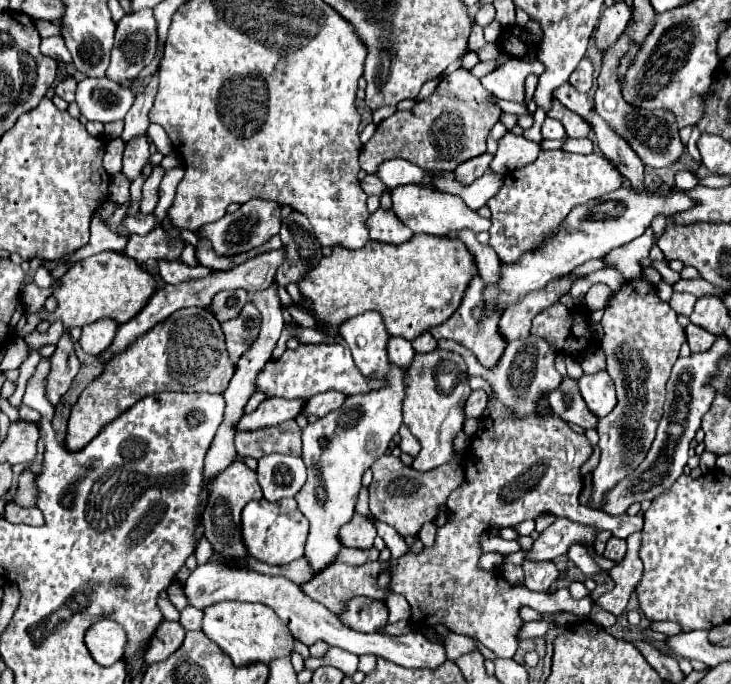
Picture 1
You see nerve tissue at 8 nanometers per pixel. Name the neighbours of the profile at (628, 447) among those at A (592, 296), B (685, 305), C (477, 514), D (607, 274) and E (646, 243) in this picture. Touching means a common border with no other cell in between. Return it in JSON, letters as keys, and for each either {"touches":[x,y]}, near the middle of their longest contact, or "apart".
{"A":{"touches":[608,300]},"B":{"touches":[672,309]},"C":{"touches":[593,508]},"D":{"touches":[619,288]},"E":{"touches":[633,279]}}

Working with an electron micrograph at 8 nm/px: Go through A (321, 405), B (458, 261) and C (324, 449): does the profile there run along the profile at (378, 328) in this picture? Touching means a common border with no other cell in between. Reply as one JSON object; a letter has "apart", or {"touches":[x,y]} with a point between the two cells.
{"A":"apart","B":{"touches":[361,314]},"C":{"touches":[388,372]}}

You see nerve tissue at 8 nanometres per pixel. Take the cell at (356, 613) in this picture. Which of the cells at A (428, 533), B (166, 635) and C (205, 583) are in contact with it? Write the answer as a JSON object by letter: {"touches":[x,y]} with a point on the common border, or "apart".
{"A":"apart","B":"apart","C":{"touches":[354,629]}}

